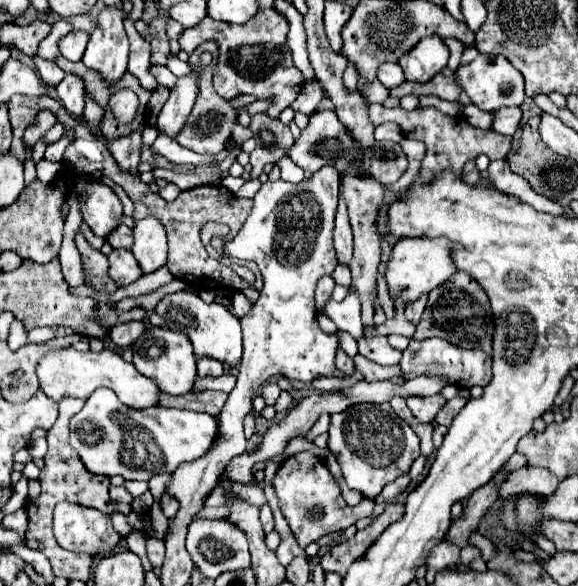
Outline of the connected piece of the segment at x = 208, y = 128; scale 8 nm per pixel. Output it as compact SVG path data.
M208 65L208 69L204 69L204 73L200 73L200 93L196 97L194 109L188 115L188 123L184 125L184 129L176 135L176 141L182 147L192 149L196 153L206 153L206 155L220 153L226 147L226 141L232 137L234 127L238 125L238 109L228 99L222 99L214 91L212 71L214 71L214 65Z

